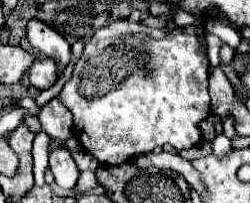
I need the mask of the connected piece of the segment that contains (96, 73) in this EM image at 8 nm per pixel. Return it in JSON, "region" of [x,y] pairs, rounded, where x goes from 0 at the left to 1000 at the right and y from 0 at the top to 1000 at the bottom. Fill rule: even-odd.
{"region":[[[460,99],[452,118],[388,148],[372,167],[372,187],[340,217],[340,246],[324,266],[324,286],[300,305],[300,335],[292,335],[292,365],[284,384],[260,404],[244,463],[236,463],[236,493],[268,522],[268,542],[292,562],[292,621],[300,621],[300,670],[308,690],[324,700],[324,719],[364,759],[380,768],[404,808],[492,808],[492,798],[516,798],[532,768],[556,768],[556,759],[588,759],[604,749],[620,719],[676,719],[676,729],[700,729],[708,749],[740,739],[740,729],[772,729],[804,700],[804,640],[796,640],[796,601],[820,591],[844,552],[836,532],[836,453],[828,453],[828,384],[836,384],[836,296],[828,276],[812,276],[796,256],[796,197],[788,197],[788,167],[780,167],[780,138],[700,138],[692,158],[652,158],[636,138],[604,138],[572,108],[516,108],[516,99]]]}

